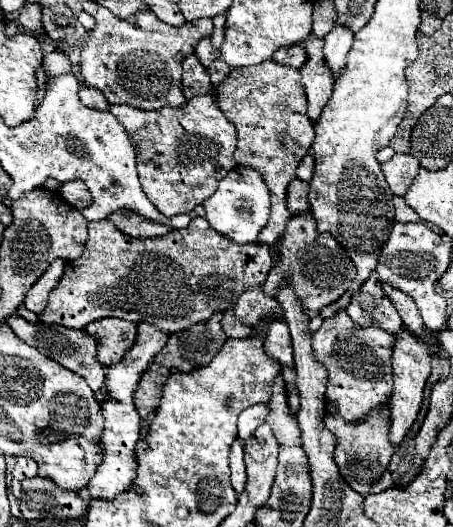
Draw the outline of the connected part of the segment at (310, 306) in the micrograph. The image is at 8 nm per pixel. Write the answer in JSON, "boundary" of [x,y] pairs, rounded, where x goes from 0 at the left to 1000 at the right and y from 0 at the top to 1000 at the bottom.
{"boundary":[[[684,406],[640,414],[627,452],[618,455],[609,478],[618,490],[609,505],[596,512],[587,539],[578,543],[583,554],[609,562],[609,543],[618,543],[627,528],[645,528],[645,543],[653,543],[653,562],[662,565],[671,592],[684,603],[698,600],[711,581],[724,581],[742,565],[751,565],[781,528],[781,505],[759,471],[751,471],[751,463],[728,444],[702,444],[698,421],[689,421]]]}

